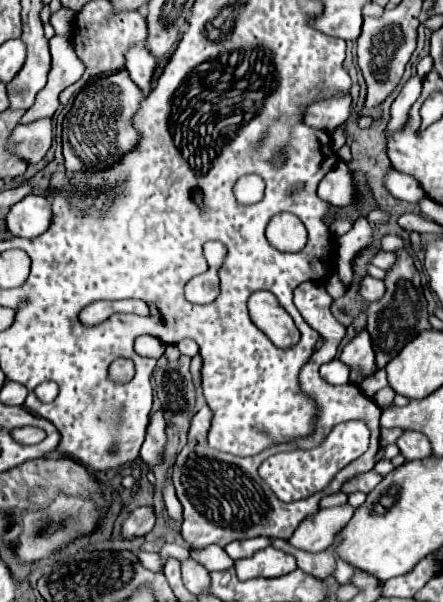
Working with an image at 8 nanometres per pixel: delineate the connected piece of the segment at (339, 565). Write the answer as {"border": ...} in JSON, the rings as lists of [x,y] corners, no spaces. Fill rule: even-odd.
{"border":[[[336,558],[336,566],[334,566],[334,578],[338,580],[338,584],[346,584],[346,582],[350,582],[352,574],[354,574],[354,568],[352,568],[348,562],[344,562],[342,558]]]}

